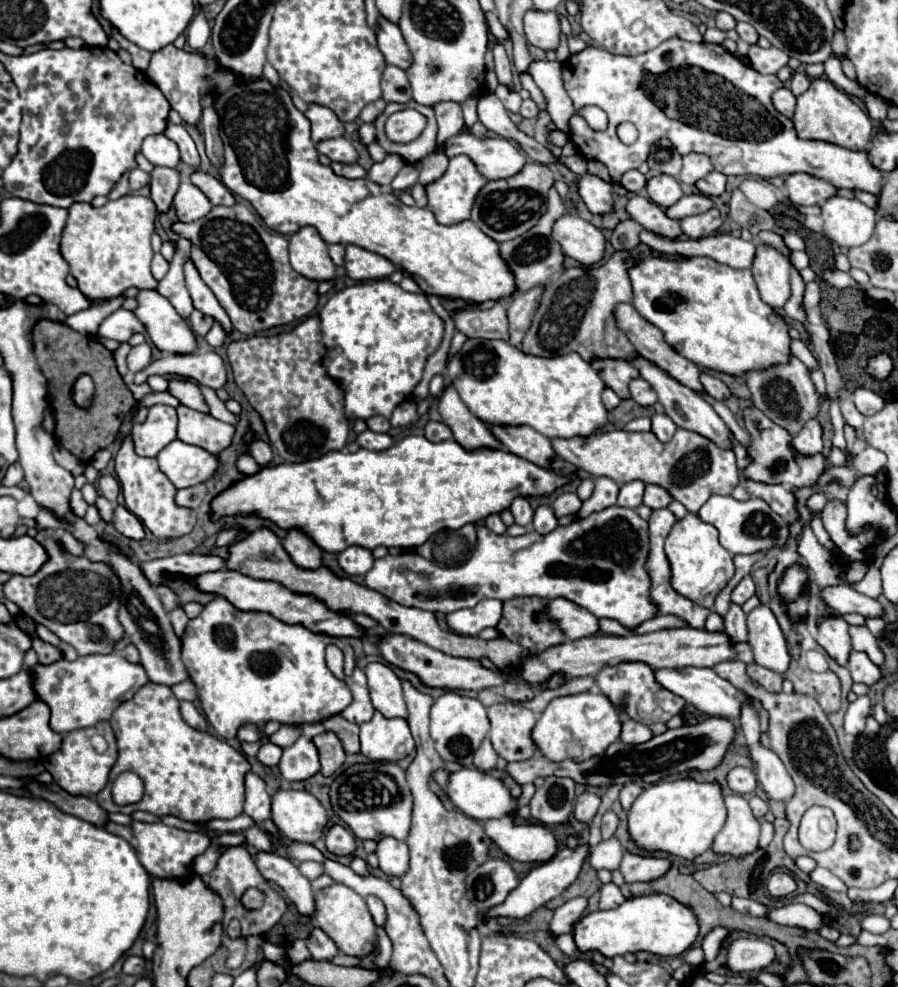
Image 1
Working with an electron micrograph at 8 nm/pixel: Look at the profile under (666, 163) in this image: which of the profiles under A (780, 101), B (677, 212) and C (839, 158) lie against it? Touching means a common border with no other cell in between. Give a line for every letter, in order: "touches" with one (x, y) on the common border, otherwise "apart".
A: apart
B: apart
C: touches (670, 142)

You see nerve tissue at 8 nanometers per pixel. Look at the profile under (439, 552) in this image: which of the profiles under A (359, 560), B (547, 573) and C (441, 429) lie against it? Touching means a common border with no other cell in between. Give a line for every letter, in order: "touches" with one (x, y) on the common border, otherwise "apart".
A: apart
B: touches (451, 566)
C: apart

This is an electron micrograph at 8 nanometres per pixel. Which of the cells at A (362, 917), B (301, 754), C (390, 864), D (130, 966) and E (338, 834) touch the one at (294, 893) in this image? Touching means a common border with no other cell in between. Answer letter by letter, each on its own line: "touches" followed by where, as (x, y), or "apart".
A: touches (314, 904)
B: apart
C: apart
D: apart
E: apart

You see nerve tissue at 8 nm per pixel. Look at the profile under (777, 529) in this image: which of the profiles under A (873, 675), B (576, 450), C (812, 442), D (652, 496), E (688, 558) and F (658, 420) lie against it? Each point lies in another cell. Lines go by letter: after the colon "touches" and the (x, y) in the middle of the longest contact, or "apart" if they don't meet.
A: apart
B: touches (710, 497)
C: apart
D: apart
E: touches (718, 534)
F: apart

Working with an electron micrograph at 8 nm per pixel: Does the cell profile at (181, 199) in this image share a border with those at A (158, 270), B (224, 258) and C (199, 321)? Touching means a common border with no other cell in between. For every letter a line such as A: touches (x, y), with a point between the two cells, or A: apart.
A: apart
B: touches (197, 218)
C: apart

